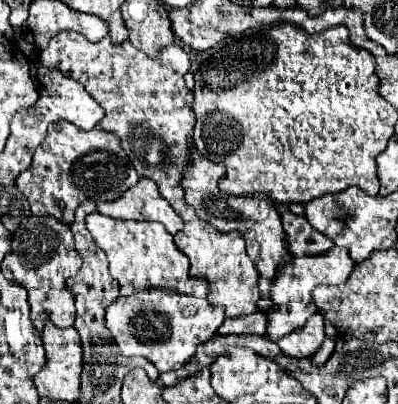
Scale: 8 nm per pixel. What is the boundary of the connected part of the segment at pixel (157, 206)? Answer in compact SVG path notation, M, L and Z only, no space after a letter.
M140 179L120 199L112 203L96 203L98 213L114 219L136 219L136 221L160 221L170 235L178 233L184 225L170 203L160 195L152 179Z

